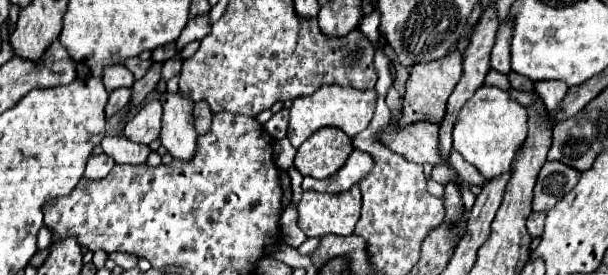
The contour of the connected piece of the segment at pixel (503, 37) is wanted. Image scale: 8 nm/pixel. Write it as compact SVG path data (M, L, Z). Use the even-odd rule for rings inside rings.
M501 21L499 33L497 33L497 41L495 47L491 51L491 67L503 75L509 75L511 65L509 65L509 35L511 35L511 27L509 21Z

